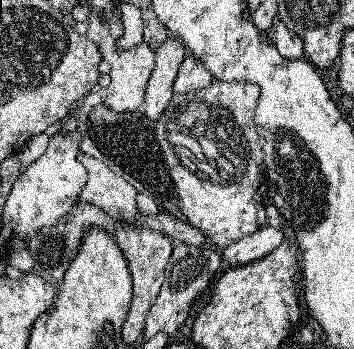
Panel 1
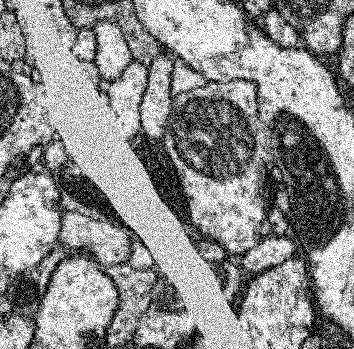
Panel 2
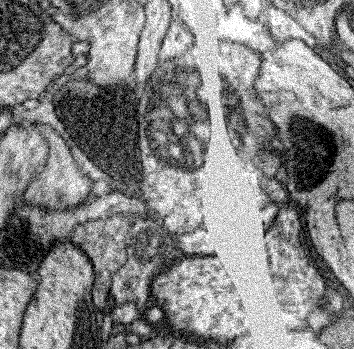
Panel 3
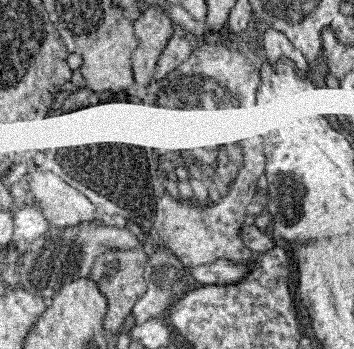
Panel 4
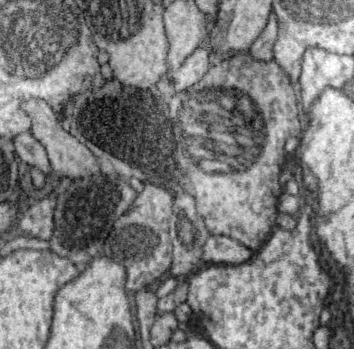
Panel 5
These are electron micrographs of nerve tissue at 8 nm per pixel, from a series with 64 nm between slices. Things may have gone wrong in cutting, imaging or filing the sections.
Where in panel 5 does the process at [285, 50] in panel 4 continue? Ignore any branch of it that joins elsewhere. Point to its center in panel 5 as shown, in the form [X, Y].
[322, 69]

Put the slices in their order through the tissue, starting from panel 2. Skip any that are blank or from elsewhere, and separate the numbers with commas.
2, 1, 3, 4, 5

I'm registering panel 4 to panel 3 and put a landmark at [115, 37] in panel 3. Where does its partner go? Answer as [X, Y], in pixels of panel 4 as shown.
[106, 55]

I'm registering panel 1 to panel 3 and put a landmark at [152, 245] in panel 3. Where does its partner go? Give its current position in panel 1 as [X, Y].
[190, 266]

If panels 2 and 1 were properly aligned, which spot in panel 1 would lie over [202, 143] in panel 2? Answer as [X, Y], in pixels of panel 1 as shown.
[195, 146]

